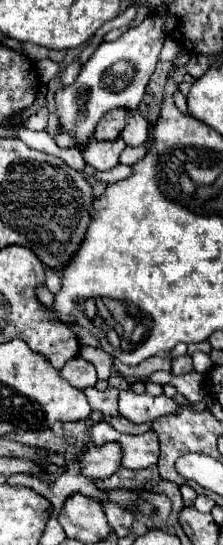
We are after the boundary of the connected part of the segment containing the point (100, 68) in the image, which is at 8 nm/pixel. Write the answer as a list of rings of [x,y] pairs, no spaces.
[[[150,16],[138,28],[130,28],[118,40],[102,42],[100,48],[82,66],[76,82],[70,86],[62,86],[54,92],[58,128],[74,136],[74,142],[78,144],[84,156],[84,162],[90,164],[92,168],[110,170],[118,164],[118,156],[126,148],[124,140],[122,138],[116,138],[112,142],[94,140],[94,128],[98,120],[102,120],[102,116],[106,116],[106,112],[112,112],[114,108],[128,108],[128,110],[138,108],[138,104],[142,102],[146,84],[158,62],[162,44],[164,44],[162,20],[156,16]]]

